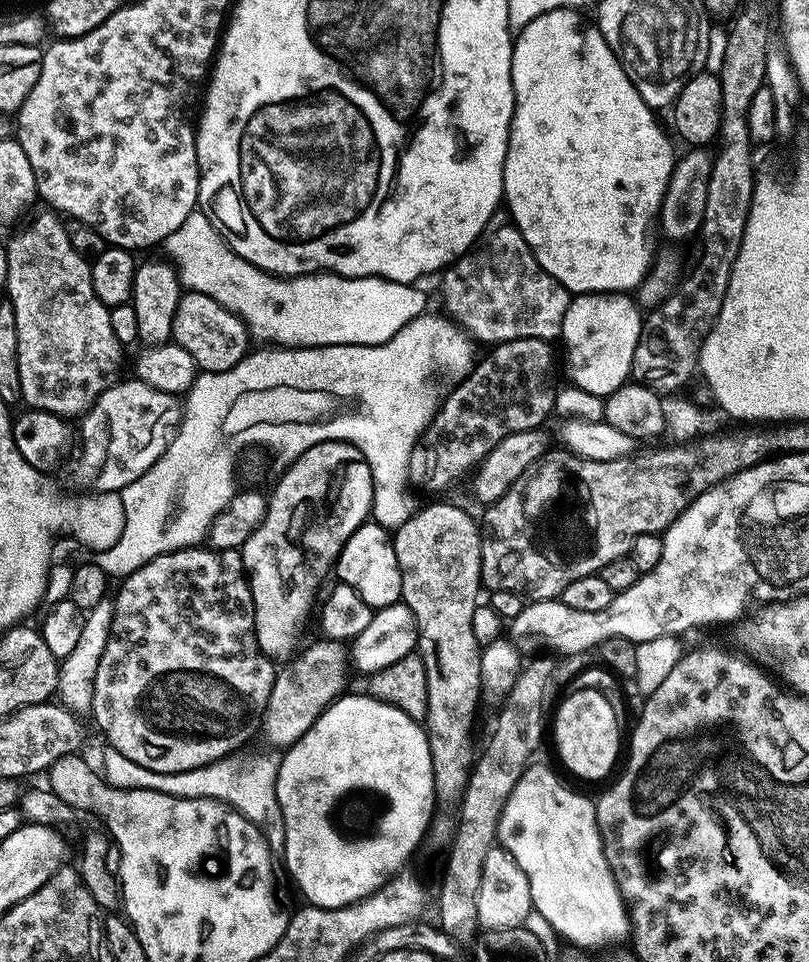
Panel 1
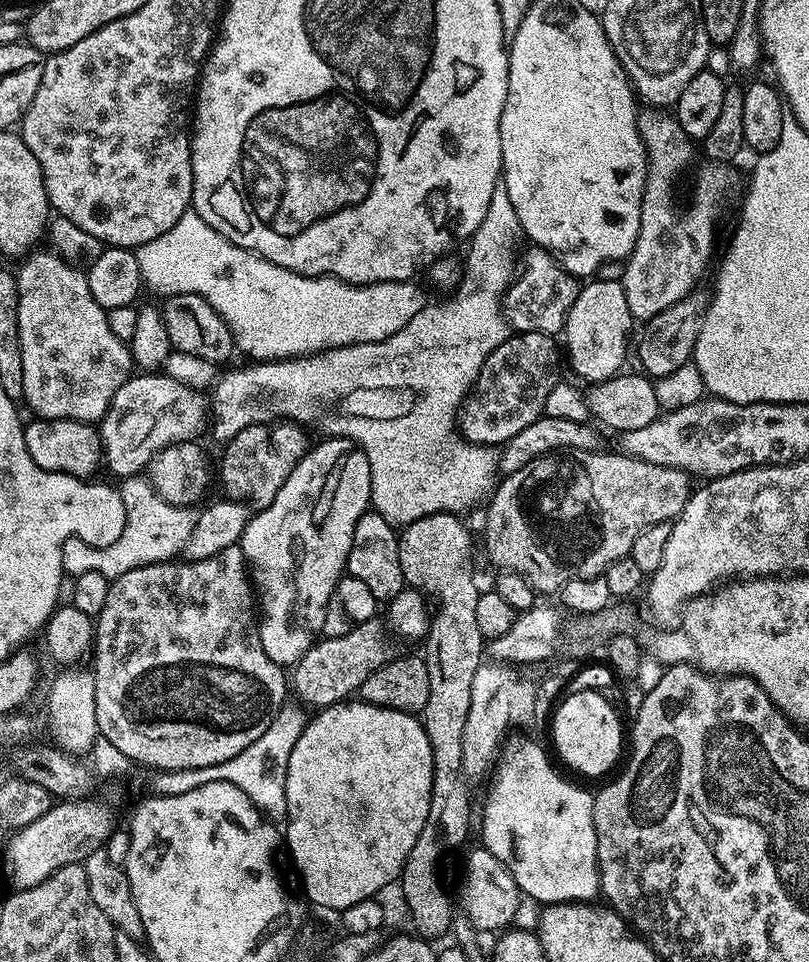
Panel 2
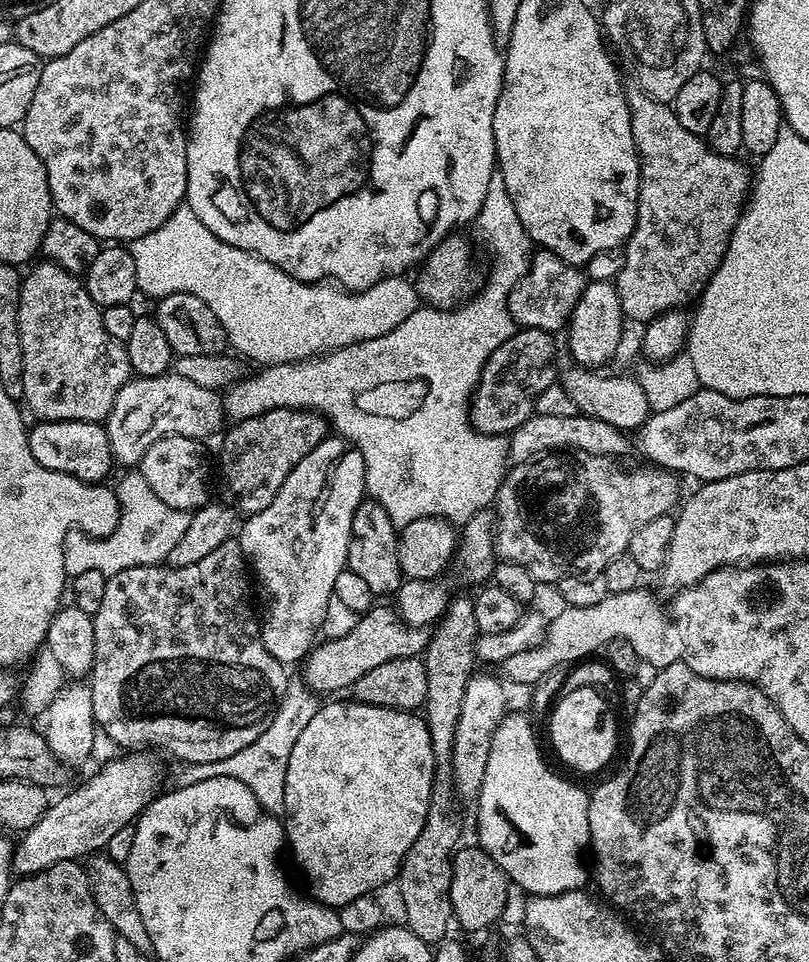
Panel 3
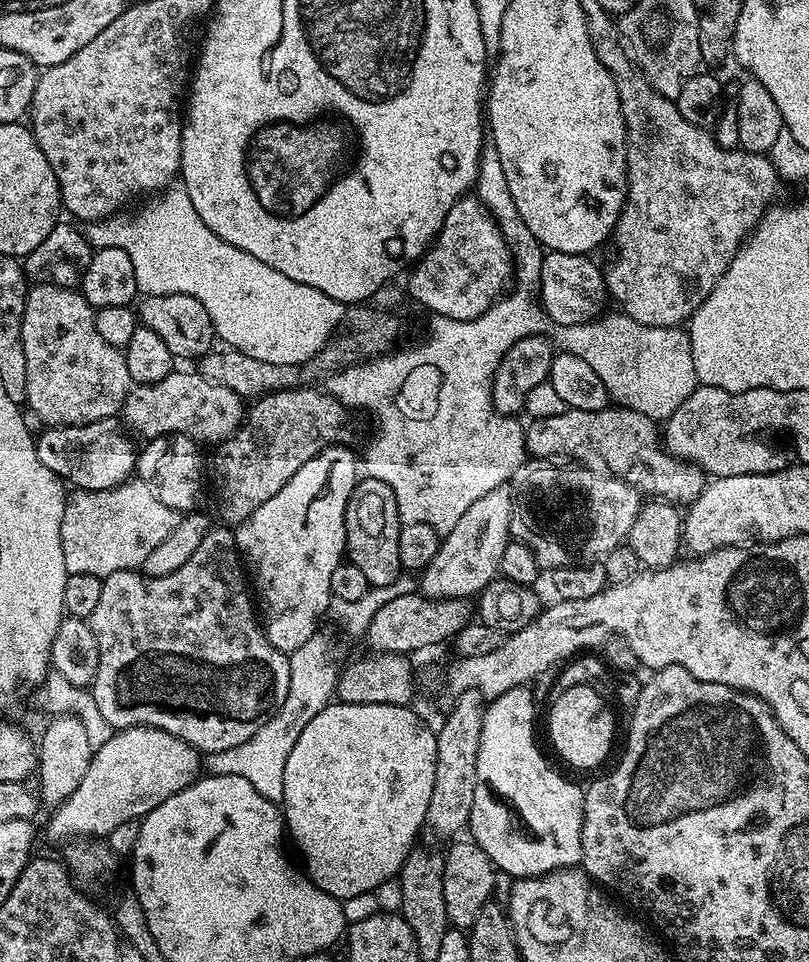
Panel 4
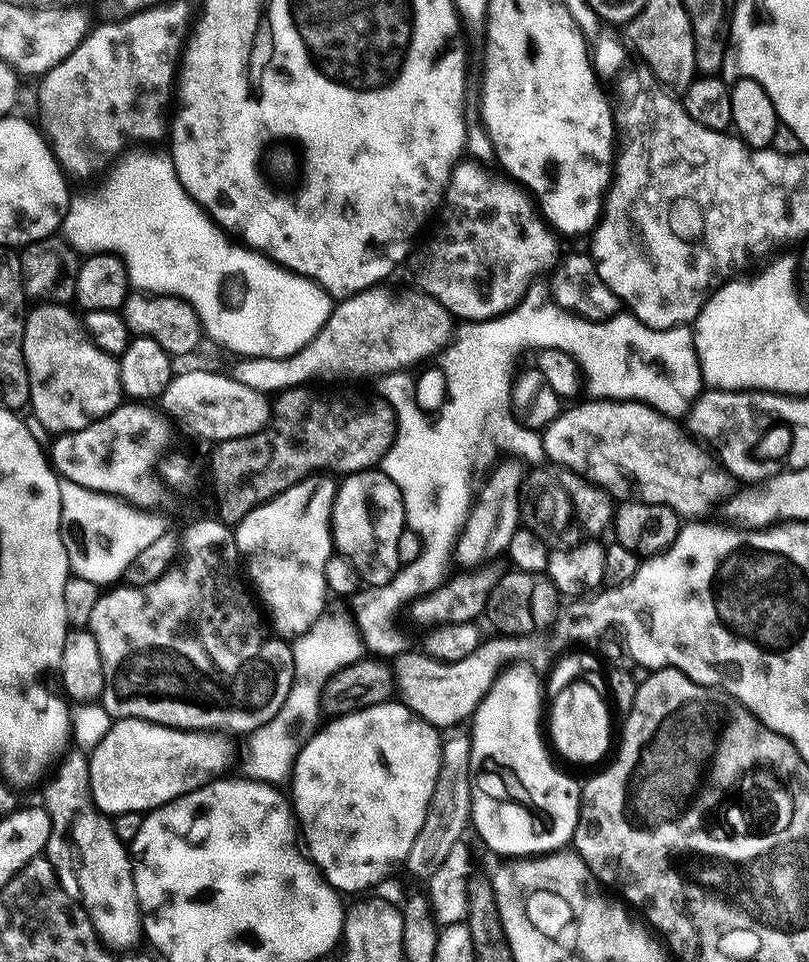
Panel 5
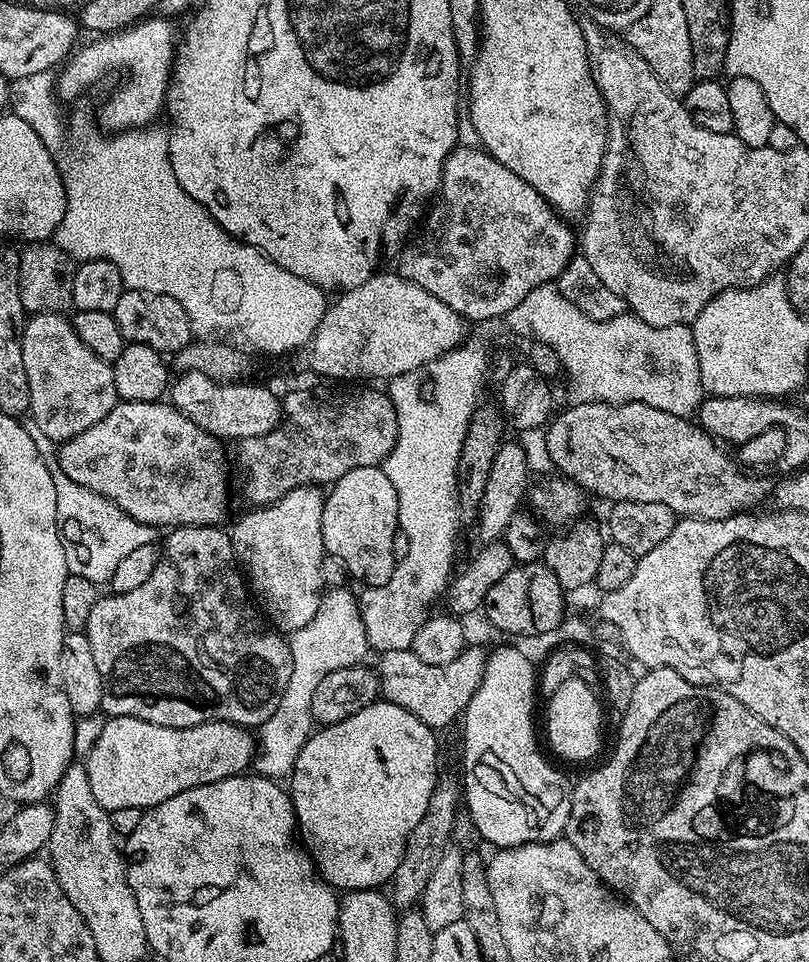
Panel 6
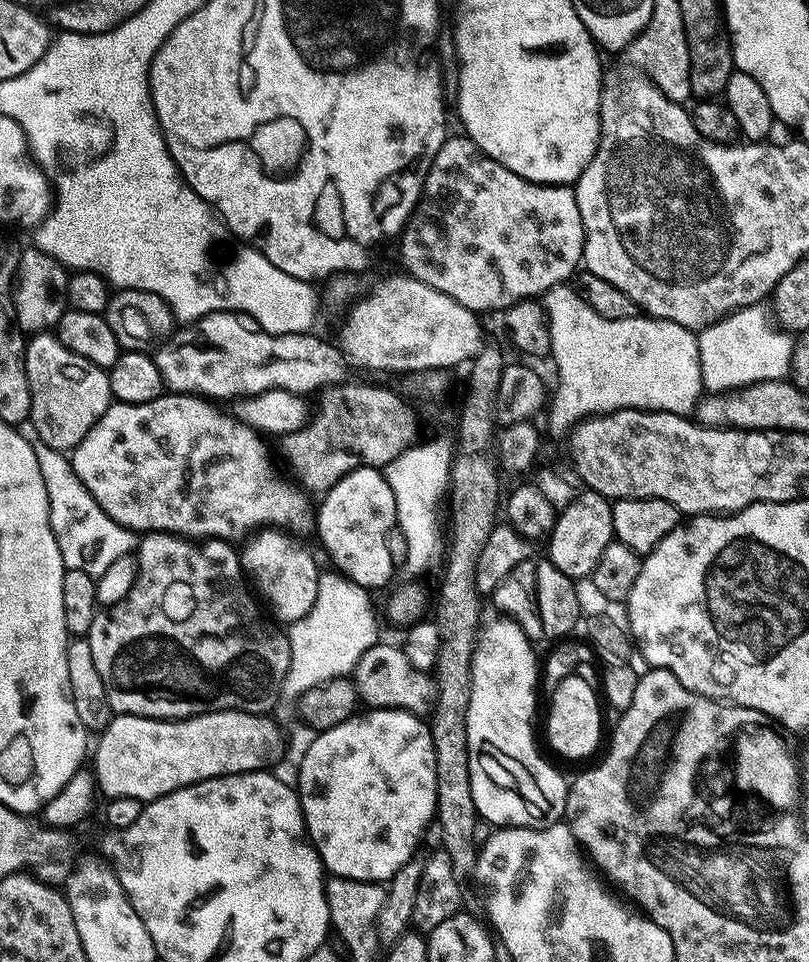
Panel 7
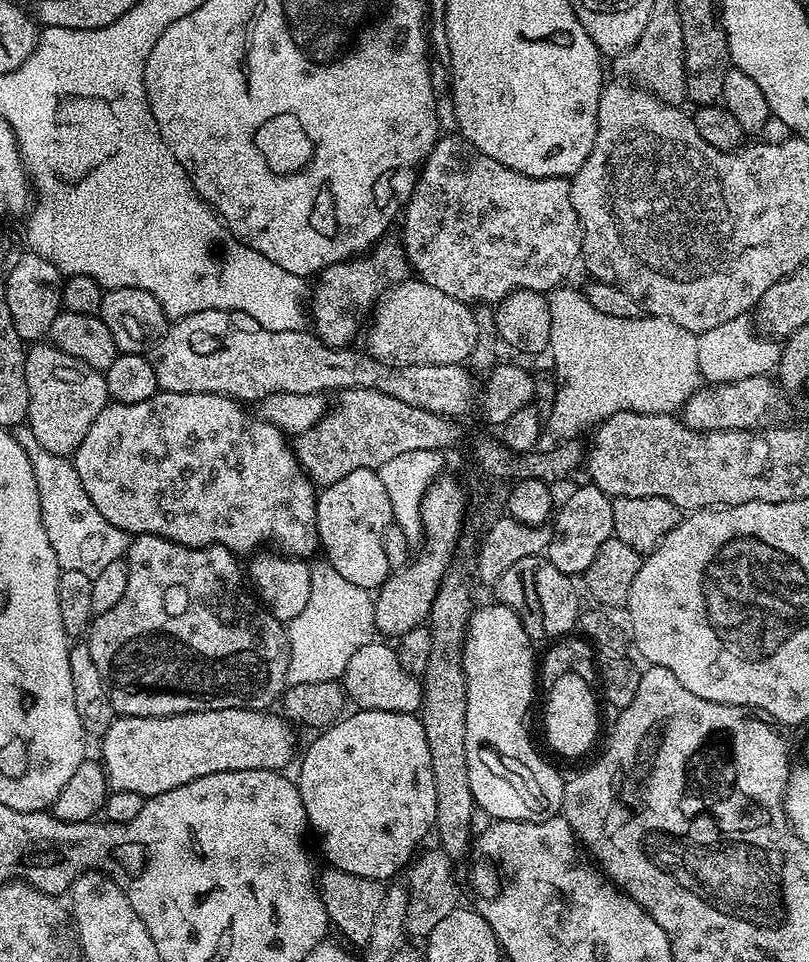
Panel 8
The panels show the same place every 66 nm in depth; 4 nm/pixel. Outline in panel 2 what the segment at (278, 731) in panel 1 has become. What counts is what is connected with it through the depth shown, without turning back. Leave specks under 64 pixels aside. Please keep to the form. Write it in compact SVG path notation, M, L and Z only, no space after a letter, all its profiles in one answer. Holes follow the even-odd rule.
M373 618L357 623L349 627L346 634L341 636L329 636L312 645L312 648L296 663L290 672L290 688L296 691L296 696L304 704L309 704L312 710L323 710L331 705L338 704L349 699L351 694L359 693L362 682L374 674L390 658L389 653L384 653L384 644L380 638L382 624L379 619Z

